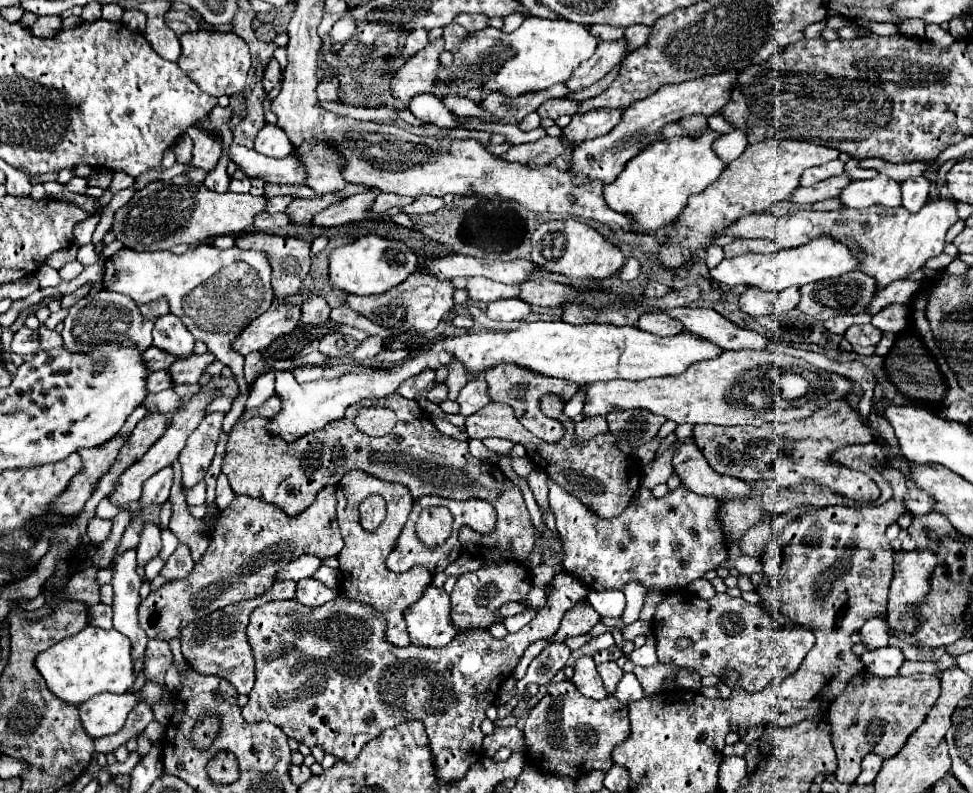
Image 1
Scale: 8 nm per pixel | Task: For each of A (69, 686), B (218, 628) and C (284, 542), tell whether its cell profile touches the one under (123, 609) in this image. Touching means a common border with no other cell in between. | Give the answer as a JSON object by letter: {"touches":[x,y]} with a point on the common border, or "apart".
{"A":{"touches":[130,647]},"B":"apart","C":{"touches":[138,621]}}

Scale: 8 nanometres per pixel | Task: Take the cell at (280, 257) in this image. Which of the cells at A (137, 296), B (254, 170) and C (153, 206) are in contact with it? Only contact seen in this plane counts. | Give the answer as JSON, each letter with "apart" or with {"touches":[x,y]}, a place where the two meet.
{"A":{"touches":[268,265]},"B":"apart","C":{"touches":[243,232]}}

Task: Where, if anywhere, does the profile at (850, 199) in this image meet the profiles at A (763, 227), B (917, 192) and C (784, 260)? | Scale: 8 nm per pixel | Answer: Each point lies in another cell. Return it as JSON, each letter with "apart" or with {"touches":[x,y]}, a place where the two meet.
{"A":{"touches":[871,205]},"B":{"touches":[900,195]},"C":"apart"}

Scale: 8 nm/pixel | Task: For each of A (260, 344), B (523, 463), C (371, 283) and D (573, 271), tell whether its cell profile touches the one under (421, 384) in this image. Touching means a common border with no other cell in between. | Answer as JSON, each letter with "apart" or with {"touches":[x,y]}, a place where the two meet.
{"A":"apart","B":"apart","C":"apart","D":"apart"}

